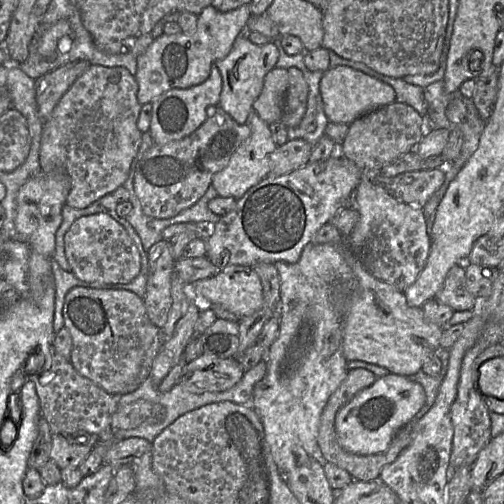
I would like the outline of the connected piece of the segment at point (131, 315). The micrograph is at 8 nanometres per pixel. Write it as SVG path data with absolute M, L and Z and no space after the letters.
M71 289L63 306L66 328L72 337L70 362L77 372L110 394L125 395L141 383L141 366L155 339L164 339L146 311L144 299L124 289Z

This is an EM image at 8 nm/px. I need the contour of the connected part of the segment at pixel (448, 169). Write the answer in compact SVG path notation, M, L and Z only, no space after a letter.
M443 80L433 82L423 89L423 96L425 103L427 105L427 112L424 116L424 121L429 128L444 128L449 131L458 130L462 133L463 144L460 151L459 157L452 163L448 163L444 168L434 168L443 169L445 173L445 180L442 186L430 197L430 199L422 206L422 211L426 220L427 228L431 230L434 222L436 209L443 198L449 183L455 178L460 169L464 166L466 161L471 157L471 155L477 150L481 134L486 126L486 121L483 120L477 108L475 107L473 100L464 97L459 89L453 93L447 93L444 90Z

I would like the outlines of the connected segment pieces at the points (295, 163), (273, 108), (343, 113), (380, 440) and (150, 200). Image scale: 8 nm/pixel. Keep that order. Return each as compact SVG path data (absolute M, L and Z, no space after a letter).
M303 139L288 140L277 146L271 154L271 167L267 177L290 173L308 163L312 145Z
M275 67L265 76L262 91L252 109L268 125L281 120L288 84L287 69Z
M336 66L324 72L320 93L329 122L347 125L360 116L396 102L395 91L390 85L348 66Z
M389 373L357 393L335 416L337 442L347 452L356 455L373 455L384 452L395 434L423 407L423 387L410 377Z
M216 106L190 135L167 144L154 143L138 161L134 175L134 189L143 212L152 218L168 219L197 203L210 186L213 176L227 166L232 154L249 135L247 123L238 124L220 106Z

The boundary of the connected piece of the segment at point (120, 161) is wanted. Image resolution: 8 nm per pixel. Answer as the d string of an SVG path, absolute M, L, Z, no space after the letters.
M92 64L65 92L44 124L40 167L46 174L64 171L69 176L71 184L66 198L68 206L86 208L101 197L112 194L127 180L142 140L142 132L137 127L142 105L138 102L137 93L138 83L126 68Z

